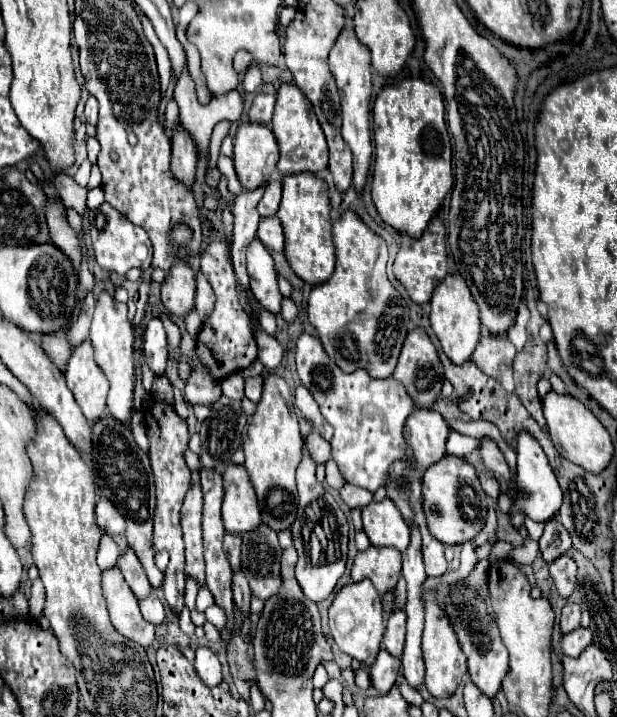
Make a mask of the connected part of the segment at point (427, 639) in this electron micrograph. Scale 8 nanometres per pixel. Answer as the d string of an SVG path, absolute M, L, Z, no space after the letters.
M427 591L423 597L425 605L425 631L423 631L423 659L425 659L425 687L433 697L449 697L467 675L467 657L461 651L457 635L443 607L437 603L435 591Z

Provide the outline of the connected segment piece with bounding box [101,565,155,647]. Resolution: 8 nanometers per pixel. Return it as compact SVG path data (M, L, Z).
M117 565L101 573L101 587L109 607L113 627L129 641L141 647L149 647L153 643L155 627L151 627L143 619L139 603L133 597L133 591L129 589L129 585L125 585L125 579Z

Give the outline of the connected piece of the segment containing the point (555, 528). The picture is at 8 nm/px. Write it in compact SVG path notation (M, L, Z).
M553 517L545 523L545 533L539 539L539 549L541 549L541 557L551 563L555 561L559 555L567 553L567 549L571 547L571 537L569 531Z

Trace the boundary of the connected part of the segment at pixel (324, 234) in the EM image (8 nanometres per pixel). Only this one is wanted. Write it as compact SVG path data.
M313 173L283 177L283 199L277 217L285 231L285 255L295 275L311 285L325 283L333 275L337 263L331 233L331 205L327 183Z

